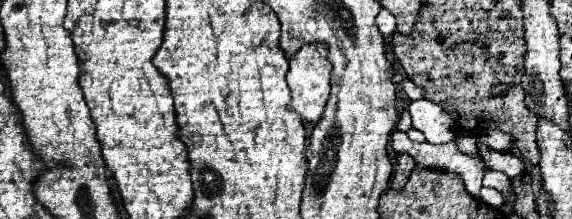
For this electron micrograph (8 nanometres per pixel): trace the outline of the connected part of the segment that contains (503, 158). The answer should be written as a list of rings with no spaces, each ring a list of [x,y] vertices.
[[[478,140],[478,152],[482,154],[482,158],[488,162],[488,168],[492,170],[500,170],[504,172],[508,178],[518,176],[520,172],[524,172],[524,160],[520,156],[516,156],[514,152],[496,152],[490,150],[486,144],[482,144]]]

